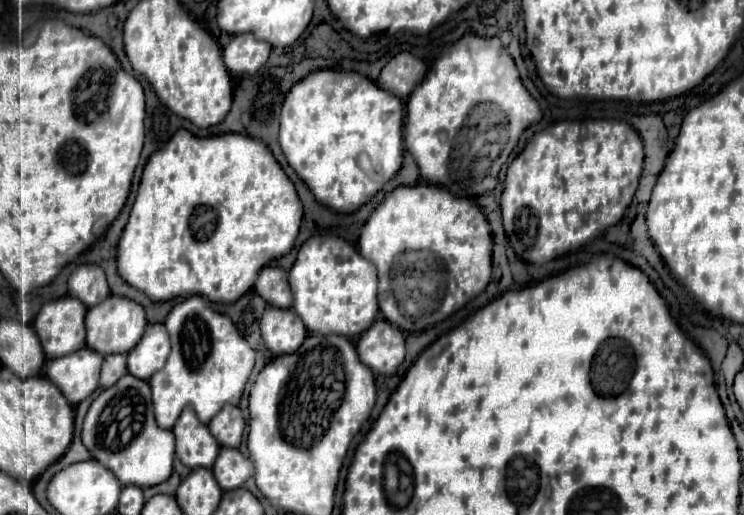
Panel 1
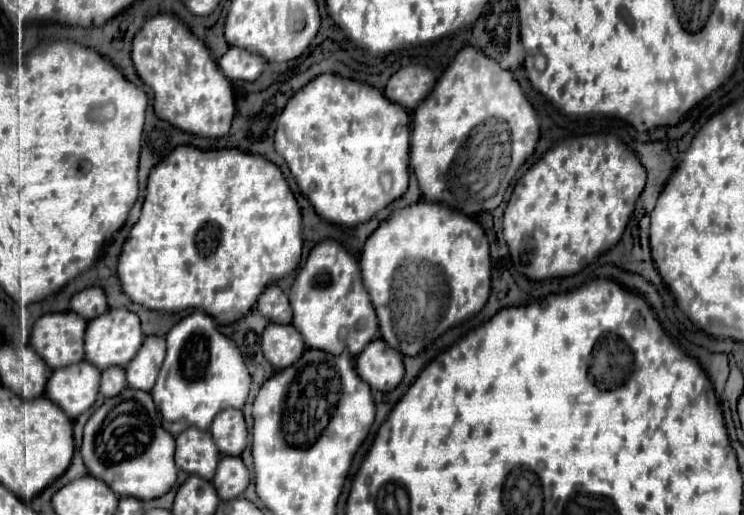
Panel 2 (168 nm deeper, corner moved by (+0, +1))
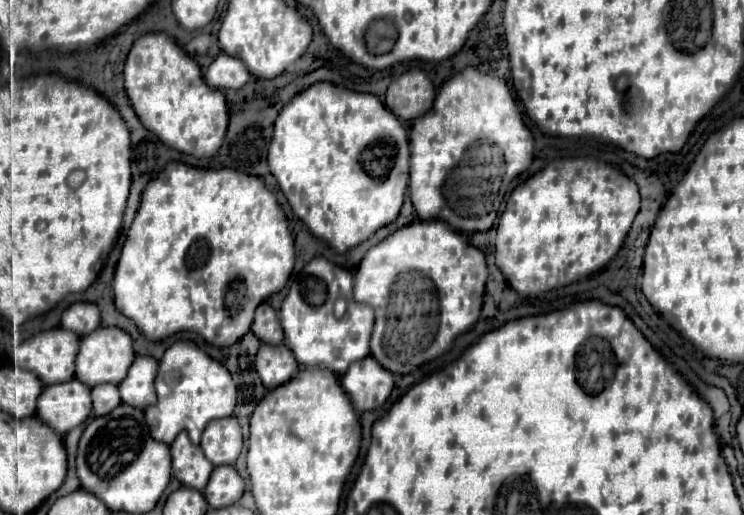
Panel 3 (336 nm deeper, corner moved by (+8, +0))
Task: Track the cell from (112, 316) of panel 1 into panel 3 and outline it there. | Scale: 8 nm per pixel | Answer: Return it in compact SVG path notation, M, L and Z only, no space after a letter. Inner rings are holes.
M100 328L88 334L88 338L80 340L80 352L76 356L76 378L88 388L94 388L98 384L118 386L126 378L132 362L134 362L134 350L130 336L120 328Z

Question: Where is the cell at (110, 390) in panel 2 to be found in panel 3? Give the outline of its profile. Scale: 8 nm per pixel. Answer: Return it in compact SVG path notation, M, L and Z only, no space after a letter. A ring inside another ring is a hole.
M100 384L92 388L92 402L94 402L94 414L106 416L120 404L120 392L114 384Z

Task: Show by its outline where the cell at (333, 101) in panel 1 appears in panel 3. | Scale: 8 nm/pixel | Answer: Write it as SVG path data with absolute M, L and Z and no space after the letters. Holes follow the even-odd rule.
M330 82L312 84L308 90L294 96L278 114L274 124L274 136L268 150L270 172L274 174L280 190L284 192L292 212L306 224L312 236L324 240L338 254L366 242L376 230L392 224L402 208L409 179L410 150L408 134L402 122L374 96L360 94ZM378 138L390 138L396 144L396 158L392 160L390 176L384 182L374 180L360 162L360 154Z

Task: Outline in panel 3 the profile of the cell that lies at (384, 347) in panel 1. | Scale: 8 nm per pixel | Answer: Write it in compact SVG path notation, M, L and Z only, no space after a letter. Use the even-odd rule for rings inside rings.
M372 356L354 362L348 368L348 374L340 378L344 392L348 394L356 412L370 412L380 408L392 388L394 388L394 374L388 374Z

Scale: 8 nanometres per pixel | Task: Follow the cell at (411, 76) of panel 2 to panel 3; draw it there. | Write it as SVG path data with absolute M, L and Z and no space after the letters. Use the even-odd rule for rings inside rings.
M422 70L404 72L386 92L386 106L402 122L412 122L424 116L434 104L434 84Z

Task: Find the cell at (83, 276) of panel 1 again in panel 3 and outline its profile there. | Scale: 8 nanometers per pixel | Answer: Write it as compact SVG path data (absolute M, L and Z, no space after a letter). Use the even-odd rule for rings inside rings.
M78 302L72 304L64 314L62 314L62 324L64 330L70 330L78 336L86 336L94 332L100 326L100 310L96 304L86 304Z

